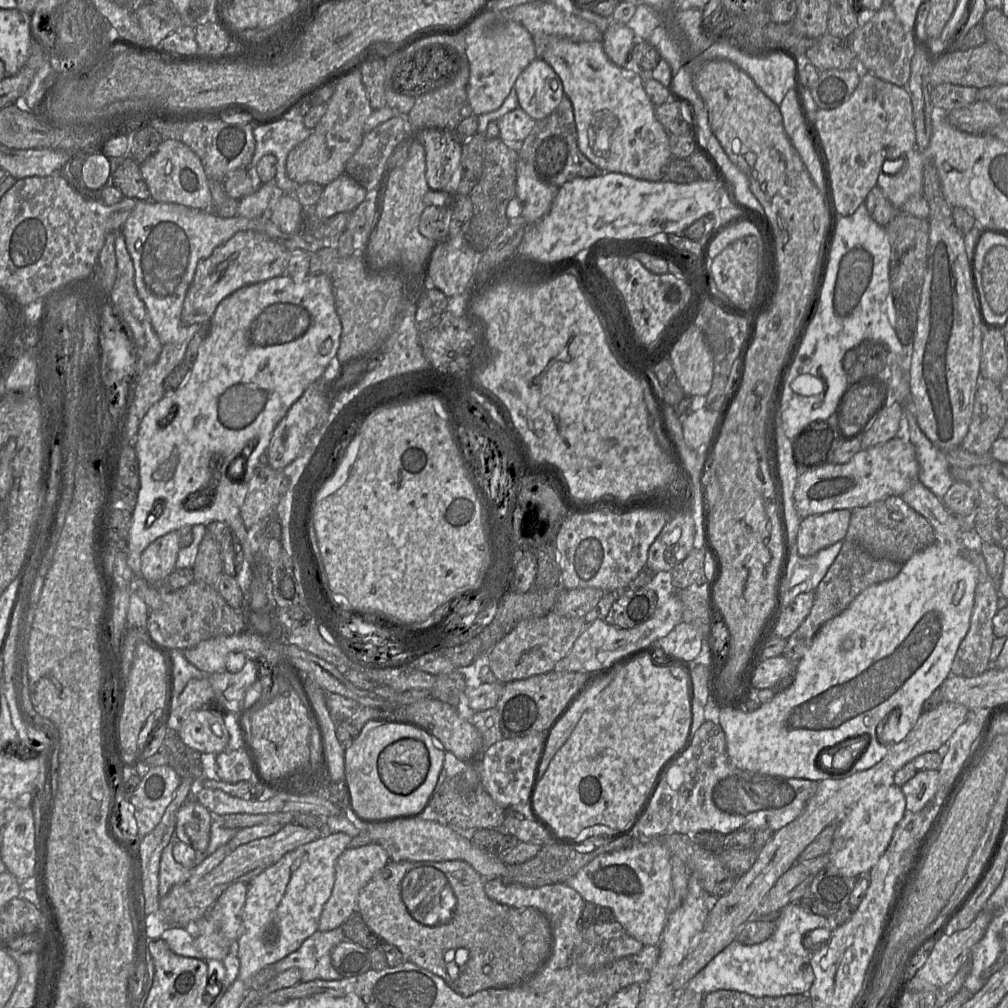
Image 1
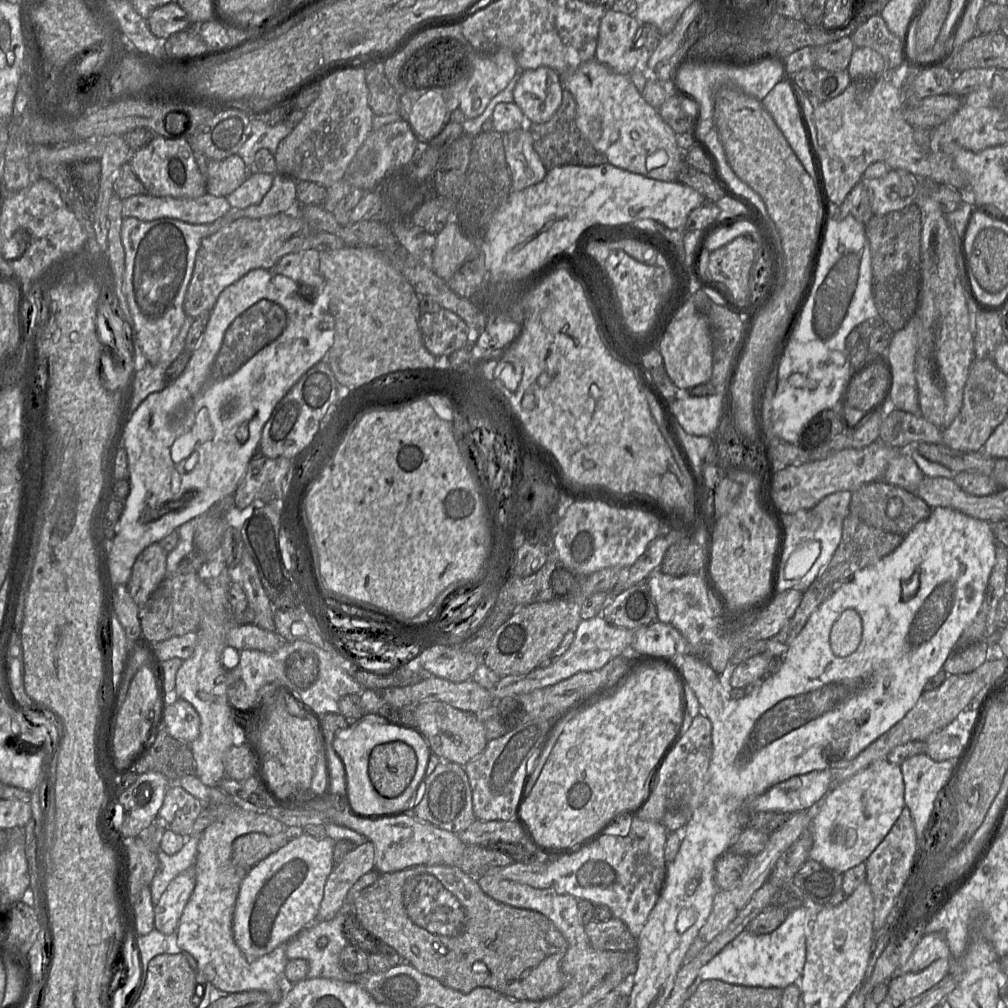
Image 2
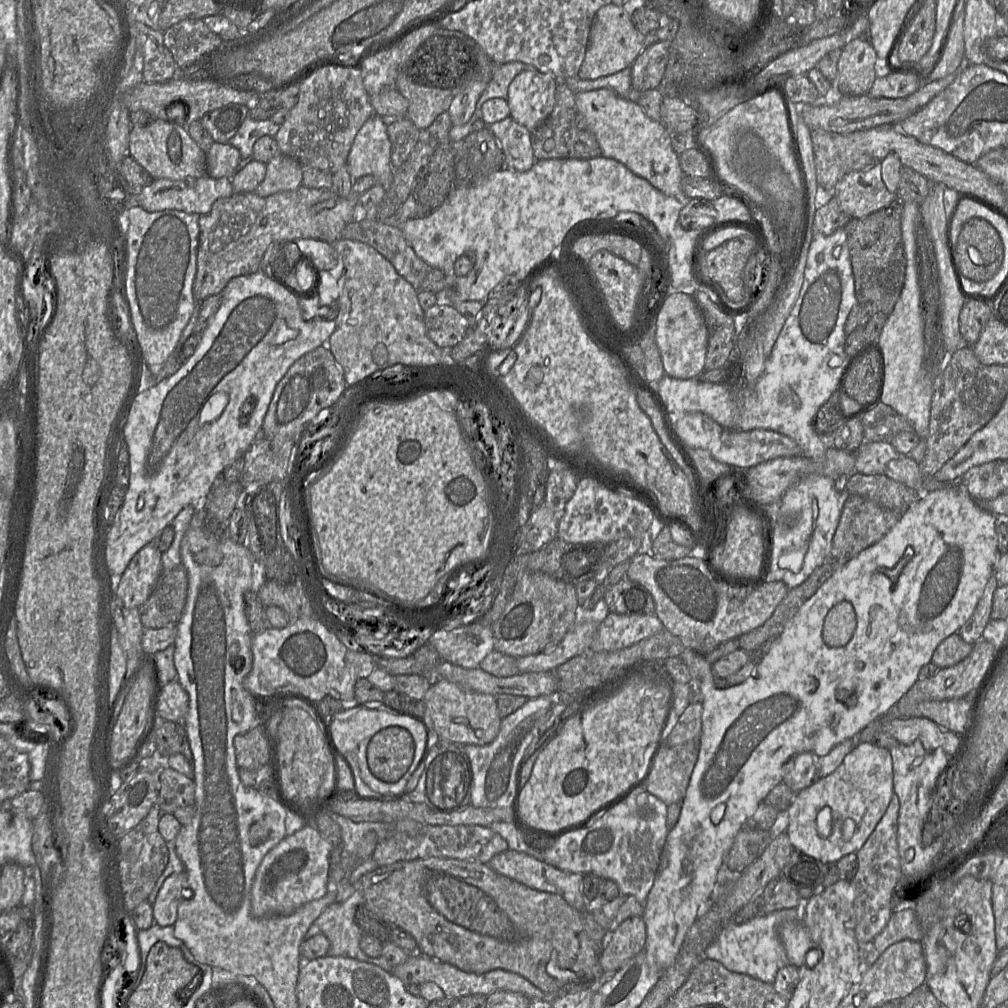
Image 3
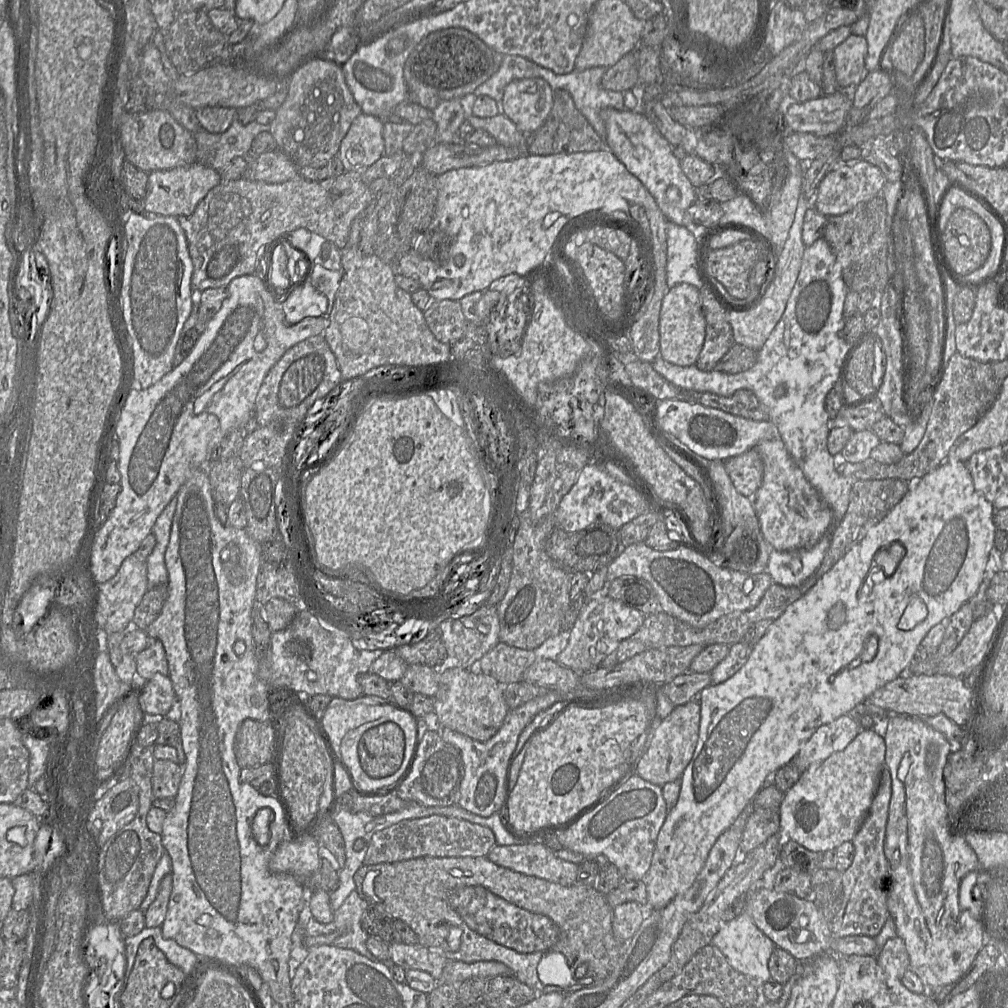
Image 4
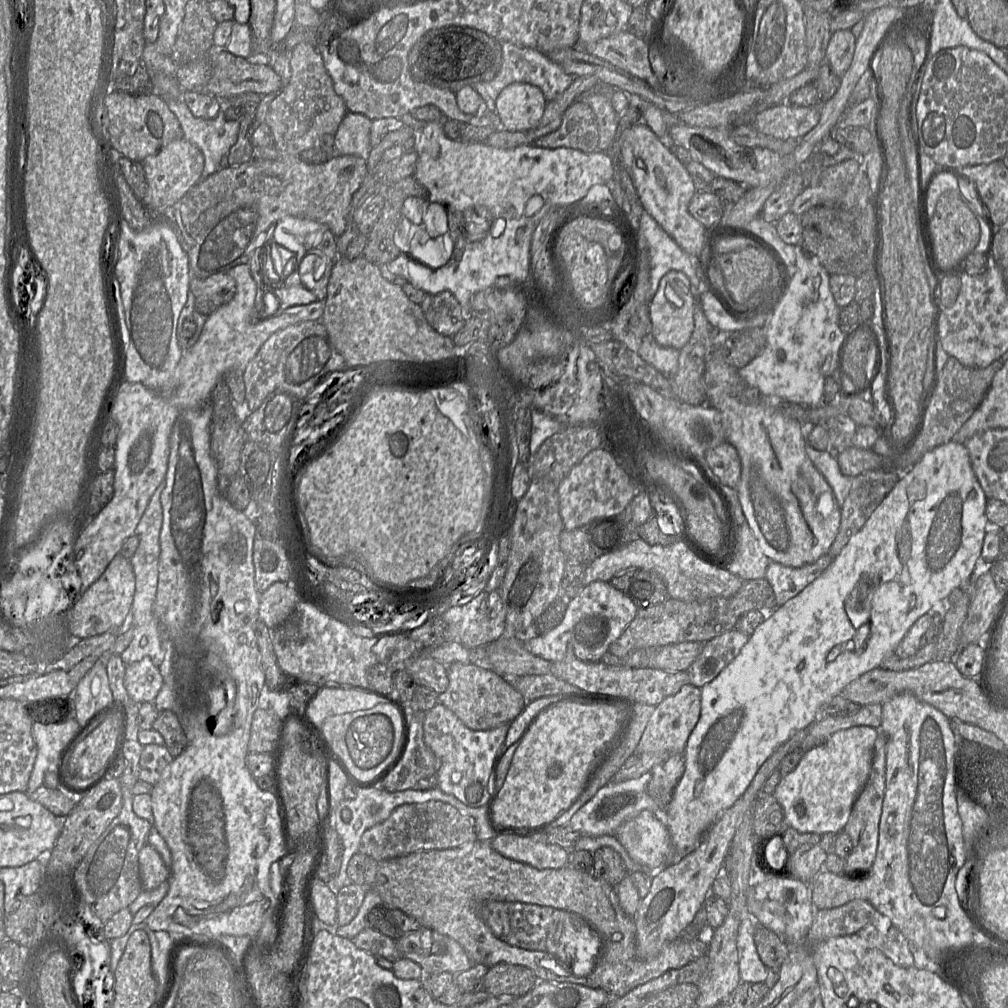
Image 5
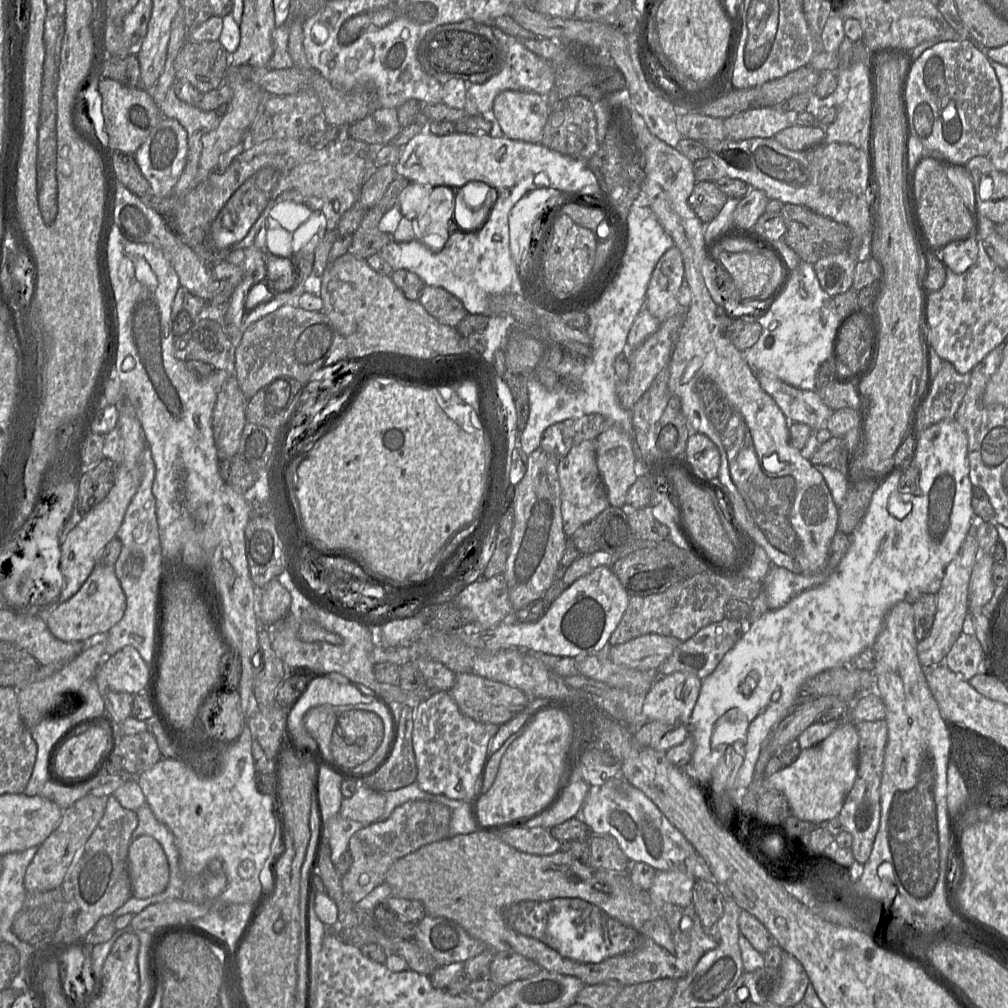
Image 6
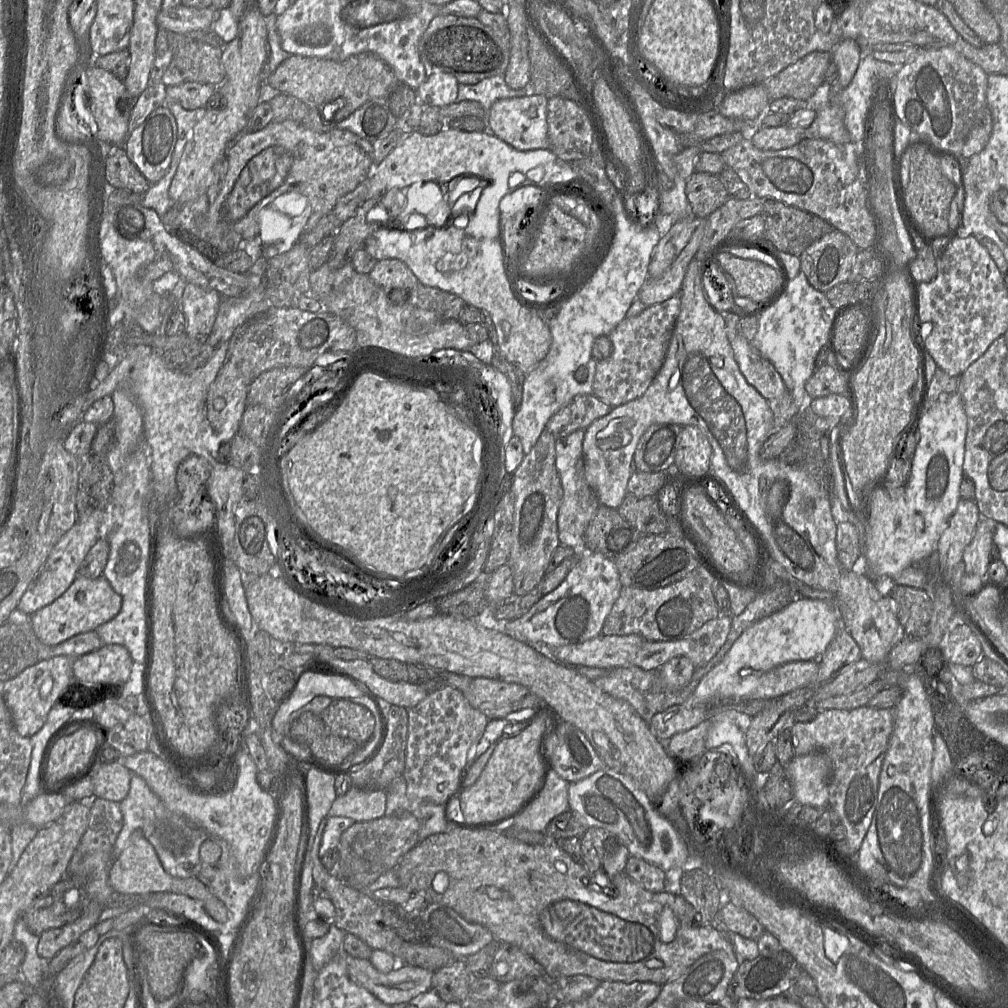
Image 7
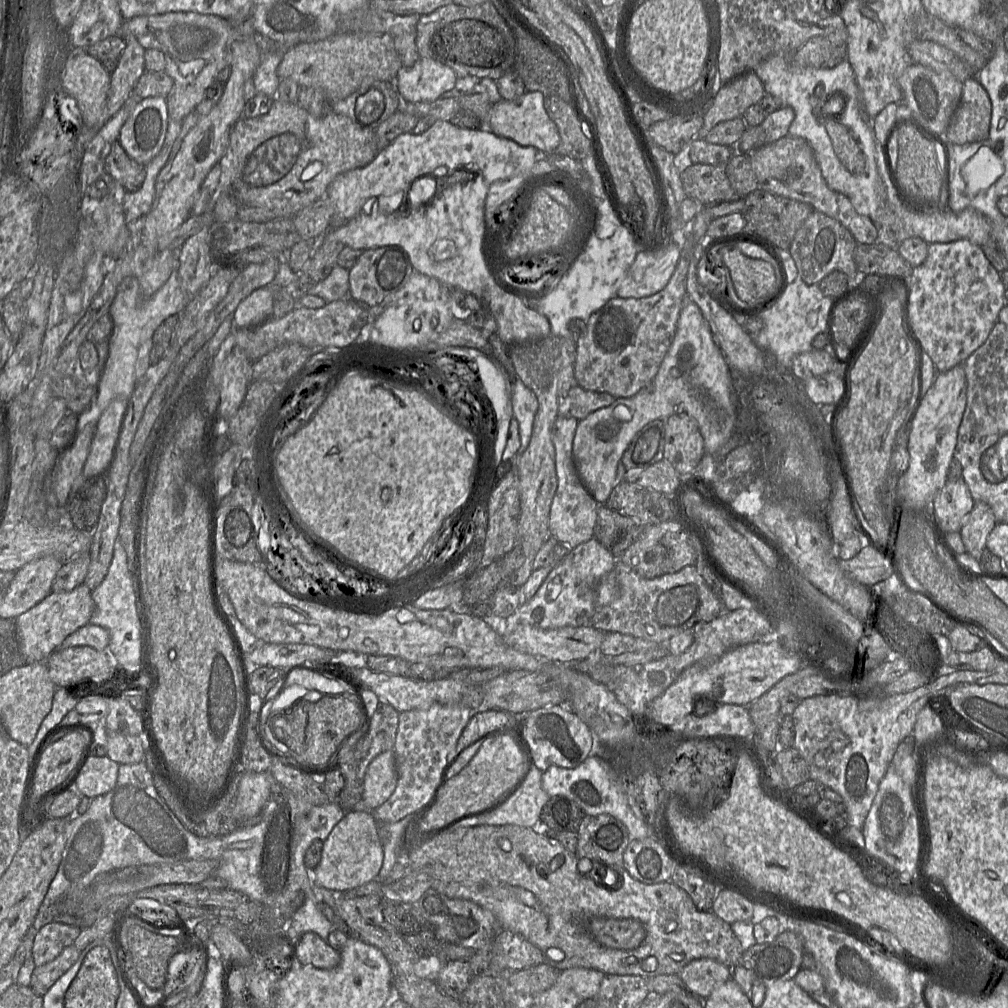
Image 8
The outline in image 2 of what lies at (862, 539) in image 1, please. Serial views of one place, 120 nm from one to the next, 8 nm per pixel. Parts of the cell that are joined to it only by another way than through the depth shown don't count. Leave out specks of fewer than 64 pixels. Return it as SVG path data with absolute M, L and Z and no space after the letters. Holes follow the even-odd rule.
M883 479L866 483L853 491L850 502L850 514L875 528L902 537L907 535L918 523L926 520L931 512L932 509L916 492L909 492Z

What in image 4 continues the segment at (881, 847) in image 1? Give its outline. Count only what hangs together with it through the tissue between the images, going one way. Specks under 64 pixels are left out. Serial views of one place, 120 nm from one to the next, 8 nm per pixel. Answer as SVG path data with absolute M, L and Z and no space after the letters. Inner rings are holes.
M864 729L843 750L802 772L798 781L784 793L778 808L780 832L784 839L793 840L813 852L834 850L843 842L852 841L878 789L885 765L885 750L884 738L872 729Z

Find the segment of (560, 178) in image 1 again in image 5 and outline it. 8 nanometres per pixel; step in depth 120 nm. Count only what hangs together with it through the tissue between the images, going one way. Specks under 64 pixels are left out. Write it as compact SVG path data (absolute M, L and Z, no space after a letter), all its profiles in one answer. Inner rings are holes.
M575 101L564 112L557 130L537 139L533 144L541 148L572 148L585 153L598 150L598 124L590 106Z

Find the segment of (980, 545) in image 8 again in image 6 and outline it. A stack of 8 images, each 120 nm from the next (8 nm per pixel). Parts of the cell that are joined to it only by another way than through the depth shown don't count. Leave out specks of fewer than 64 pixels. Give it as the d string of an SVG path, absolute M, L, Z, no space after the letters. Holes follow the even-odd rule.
M978 551L969 582L969 614L980 616L983 607L992 599L995 584L992 579L994 560L990 553Z

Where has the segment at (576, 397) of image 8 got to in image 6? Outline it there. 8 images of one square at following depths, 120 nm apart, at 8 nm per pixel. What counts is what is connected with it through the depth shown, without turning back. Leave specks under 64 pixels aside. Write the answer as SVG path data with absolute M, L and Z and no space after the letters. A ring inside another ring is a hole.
M589 414L571 418L549 426L543 433L540 448L558 459L565 457L570 449L584 440L596 439L606 428L612 426L601 414Z

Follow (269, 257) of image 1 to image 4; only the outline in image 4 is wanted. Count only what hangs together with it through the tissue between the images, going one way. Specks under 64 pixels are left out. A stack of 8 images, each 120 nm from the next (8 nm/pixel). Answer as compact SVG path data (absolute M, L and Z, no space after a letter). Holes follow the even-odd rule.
M344 172L322 181L309 181L300 175L284 183L266 183L244 177L222 181L206 194L192 214L174 216L186 235L193 262L193 291L228 287L234 278L254 274L257 259L264 250L278 242L284 245L281 240L297 229L306 229L333 242L339 249L345 248L353 221L363 214L375 197L361 179L361 173Z

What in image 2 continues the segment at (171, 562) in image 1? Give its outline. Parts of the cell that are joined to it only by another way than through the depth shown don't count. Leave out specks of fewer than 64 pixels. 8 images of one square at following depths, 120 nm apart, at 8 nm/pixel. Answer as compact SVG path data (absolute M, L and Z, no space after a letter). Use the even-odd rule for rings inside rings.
M159 542L146 547L136 558L126 586L134 602L143 606L167 576L166 552Z

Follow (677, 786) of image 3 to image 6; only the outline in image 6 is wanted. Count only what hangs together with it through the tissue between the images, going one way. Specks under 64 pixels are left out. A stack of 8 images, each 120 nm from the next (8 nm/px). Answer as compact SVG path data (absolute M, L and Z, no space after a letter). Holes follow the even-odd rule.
M685 672L660 676L644 699L644 716L648 721L689 721L702 681Z

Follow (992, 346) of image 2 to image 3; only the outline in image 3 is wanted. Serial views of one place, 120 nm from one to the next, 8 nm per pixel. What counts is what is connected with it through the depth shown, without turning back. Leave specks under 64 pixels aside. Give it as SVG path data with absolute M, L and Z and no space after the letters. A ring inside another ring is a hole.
M967 296L959 315L963 344L971 346L986 323L993 317L990 301L981 301Z

